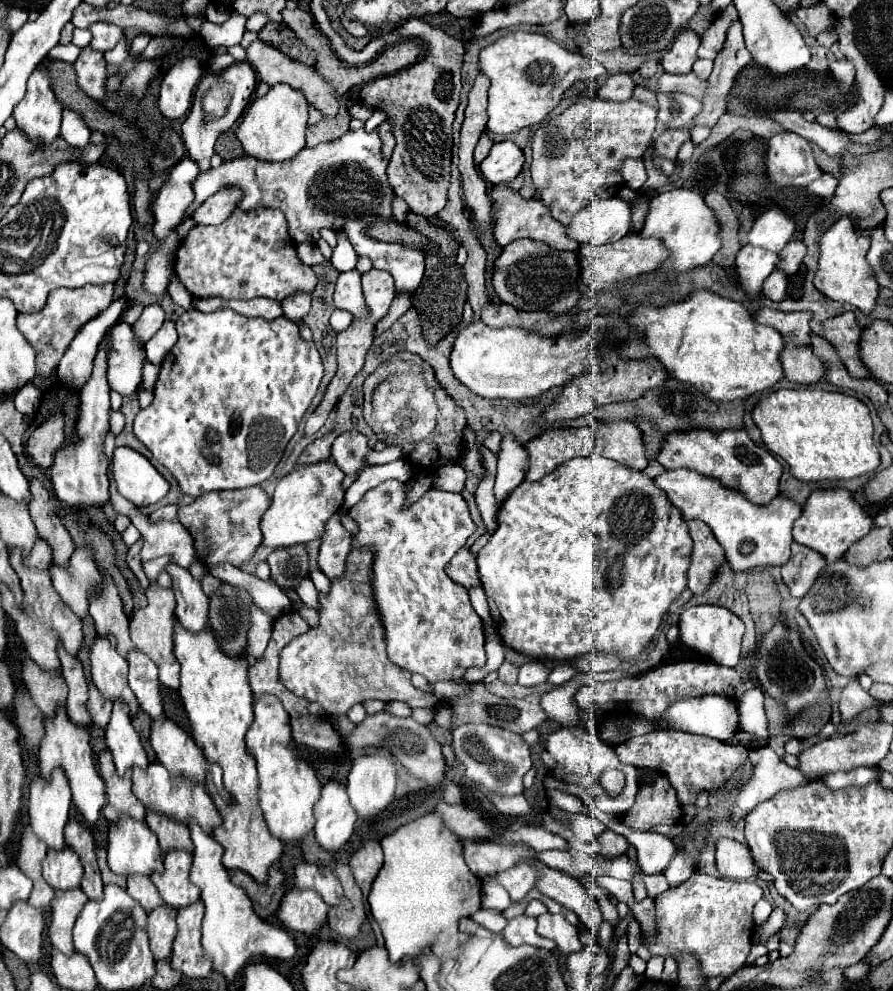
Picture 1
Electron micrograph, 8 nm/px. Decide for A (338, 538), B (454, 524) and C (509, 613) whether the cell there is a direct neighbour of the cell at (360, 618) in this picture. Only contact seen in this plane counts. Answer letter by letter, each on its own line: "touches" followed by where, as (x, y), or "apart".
A: touches (343, 568)
B: touches (377, 614)
C: apart

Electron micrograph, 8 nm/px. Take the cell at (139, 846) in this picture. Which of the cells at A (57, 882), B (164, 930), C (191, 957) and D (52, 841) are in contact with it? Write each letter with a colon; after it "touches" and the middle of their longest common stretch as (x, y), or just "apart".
A: apart
B: apart
C: apart
D: apart

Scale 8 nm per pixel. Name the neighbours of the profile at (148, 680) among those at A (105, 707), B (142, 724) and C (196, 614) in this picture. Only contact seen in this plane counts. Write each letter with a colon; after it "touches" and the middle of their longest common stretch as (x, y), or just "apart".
A: apart
B: touches (146, 714)
C: apart

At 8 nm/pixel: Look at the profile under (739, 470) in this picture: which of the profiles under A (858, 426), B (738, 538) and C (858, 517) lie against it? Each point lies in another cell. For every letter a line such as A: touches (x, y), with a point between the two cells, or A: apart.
A: touches (771, 452)
B: touches (723, 485)
C: apart

